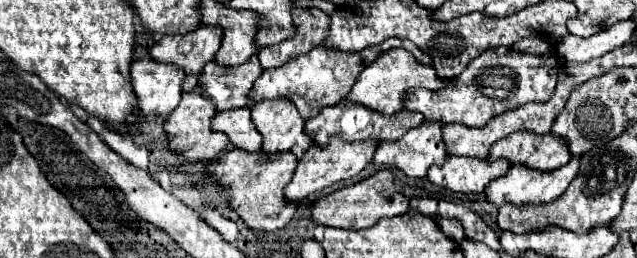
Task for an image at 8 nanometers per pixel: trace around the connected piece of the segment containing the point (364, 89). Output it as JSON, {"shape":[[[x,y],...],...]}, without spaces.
{"shape":[[[390,49],[390,53],[384,53],[368,65],[360,75],[354,87],[348,93],[348,101],[360,103],[372,111],[378,111],[382,115],[392,115],[402,111],[402,93],[410,87],[426,87],[426,89],[442,89],[442,85],[450,85],[450,81],[438,81],[438,75],[434,73],[434,67],[426,67],[418,63],[408,51],[404,49]]]}

